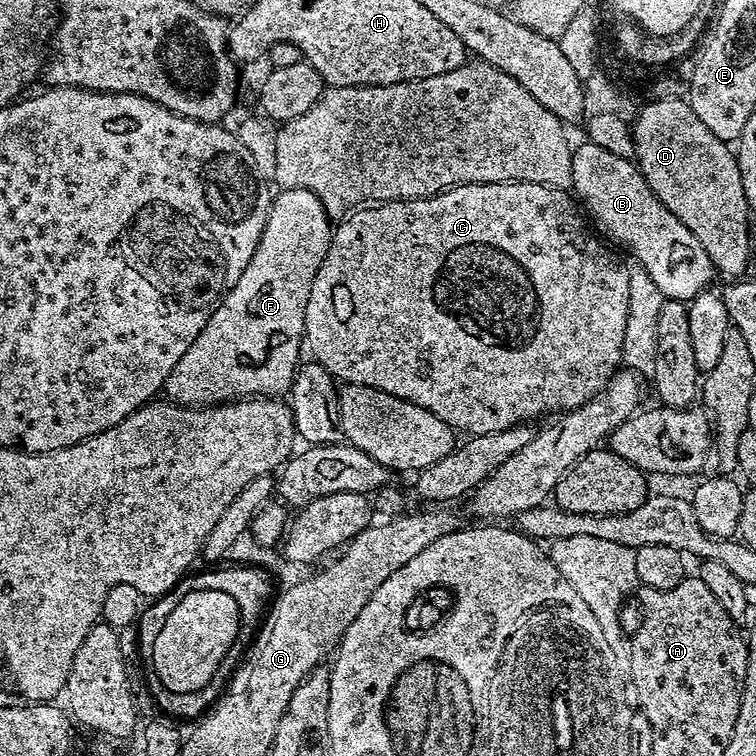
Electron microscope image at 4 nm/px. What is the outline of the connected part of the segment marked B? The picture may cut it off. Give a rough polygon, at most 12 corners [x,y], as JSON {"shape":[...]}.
{"shape":[[581,144],[572,188],[665,298],[712,284],[702,242],[632,160]]}

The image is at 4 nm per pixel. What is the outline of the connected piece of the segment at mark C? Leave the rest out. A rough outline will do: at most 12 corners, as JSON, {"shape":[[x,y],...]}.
{"shape":[[563,188],[333,227],[304,339],[468,436],[622,364],[629,265]]}

